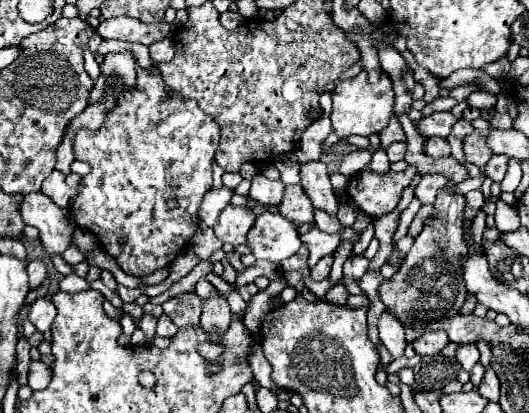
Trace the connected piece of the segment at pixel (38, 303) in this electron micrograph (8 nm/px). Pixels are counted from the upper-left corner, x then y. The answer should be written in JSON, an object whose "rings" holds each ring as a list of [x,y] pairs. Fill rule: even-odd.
{"rings":[[[39,297],[29,307],[29,319],[35,325],[35,329],[41,331],[41,333],[51,329],[55,315],[57,315],[57,309],[55,309],[55,305],[49,297]]]}

